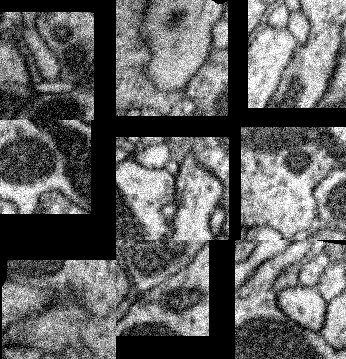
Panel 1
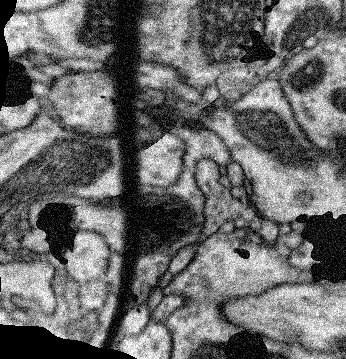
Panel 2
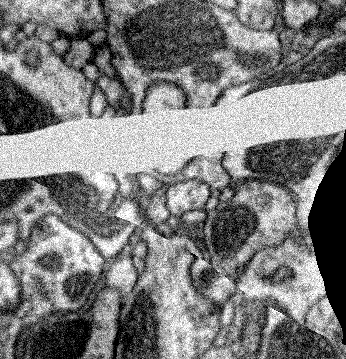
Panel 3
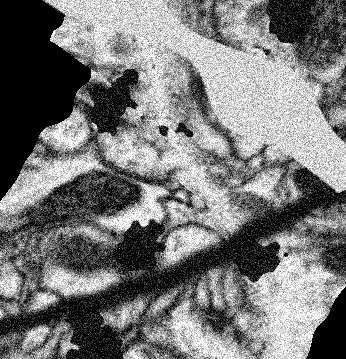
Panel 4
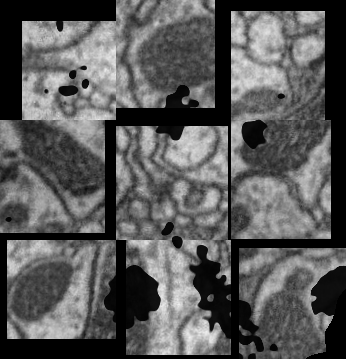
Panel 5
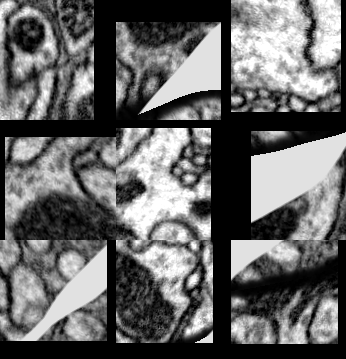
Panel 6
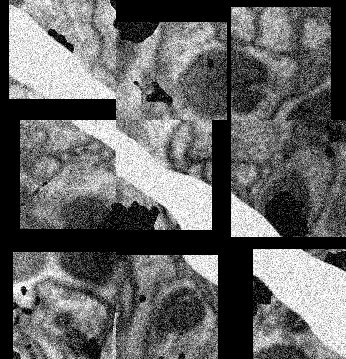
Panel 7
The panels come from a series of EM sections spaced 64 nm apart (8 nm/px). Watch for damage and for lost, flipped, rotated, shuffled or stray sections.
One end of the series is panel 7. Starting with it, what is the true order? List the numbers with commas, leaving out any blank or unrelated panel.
7, 1, 6, 3, 5, 2, 4

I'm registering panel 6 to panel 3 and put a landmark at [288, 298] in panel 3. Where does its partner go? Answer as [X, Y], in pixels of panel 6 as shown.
[135, 212]

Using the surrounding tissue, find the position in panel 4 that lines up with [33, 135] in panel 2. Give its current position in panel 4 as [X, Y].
[74, 160]

